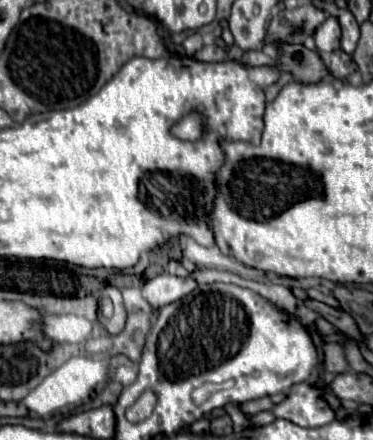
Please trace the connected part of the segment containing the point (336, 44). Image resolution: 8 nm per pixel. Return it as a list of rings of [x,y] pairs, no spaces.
[[[328,16],[326,22],[316,30],[314,40],[316,40],[316,50],[318,52],[334,52],[334,50],[338,50],[340,48],[338,20]]]

